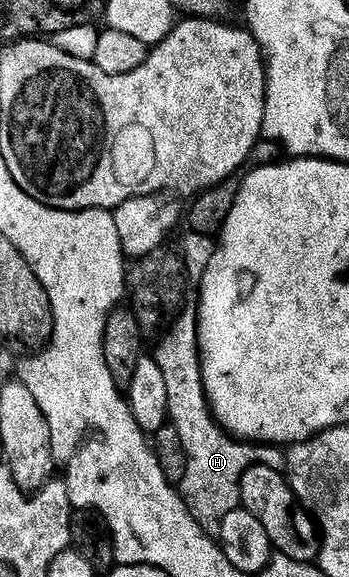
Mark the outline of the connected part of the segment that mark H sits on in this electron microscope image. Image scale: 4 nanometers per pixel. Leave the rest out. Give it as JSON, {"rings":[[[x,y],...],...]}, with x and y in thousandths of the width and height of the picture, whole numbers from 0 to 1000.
{"rings":[[[524,551],[501,582],[441,601],[453,615],[444,627],[470,646],[473,672],[484,688],[484,728],[516,750],[519,769],[530,769],[536,809],[519,837],[519,854],[547,891],[585,915],[613,913],[656,887],[688,882],[691,832],[725,806],[799,811],[814,806],[817,787],[808,778],[762,769],[722,769],[665,759],[613,724],[602,697],[585,678],[579,631],[559,631],[570,610],[553,610],[547,596],[547,555]]]}

